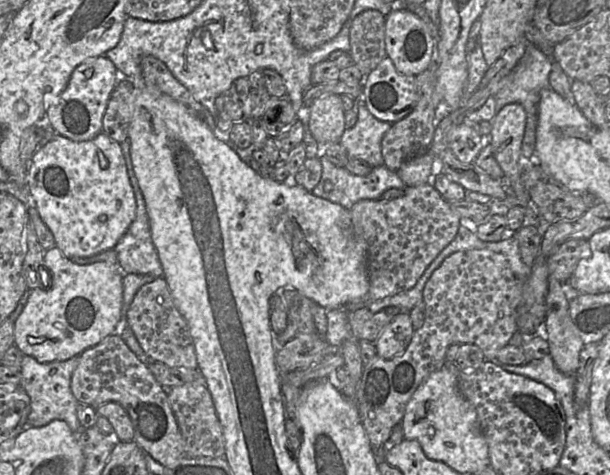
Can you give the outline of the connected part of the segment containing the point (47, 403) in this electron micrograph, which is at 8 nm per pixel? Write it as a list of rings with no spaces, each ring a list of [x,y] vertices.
[[[25,355],[20,368],[19,386],[30,398],[30,412],[27,427],[41,427],[53,420],[65,421],[74,434],[81,434],[84,428],[77,418],[78,400],[73,395],[71,377],[79,362],[79,356],[60,362],[39,363],[34,357]]]

